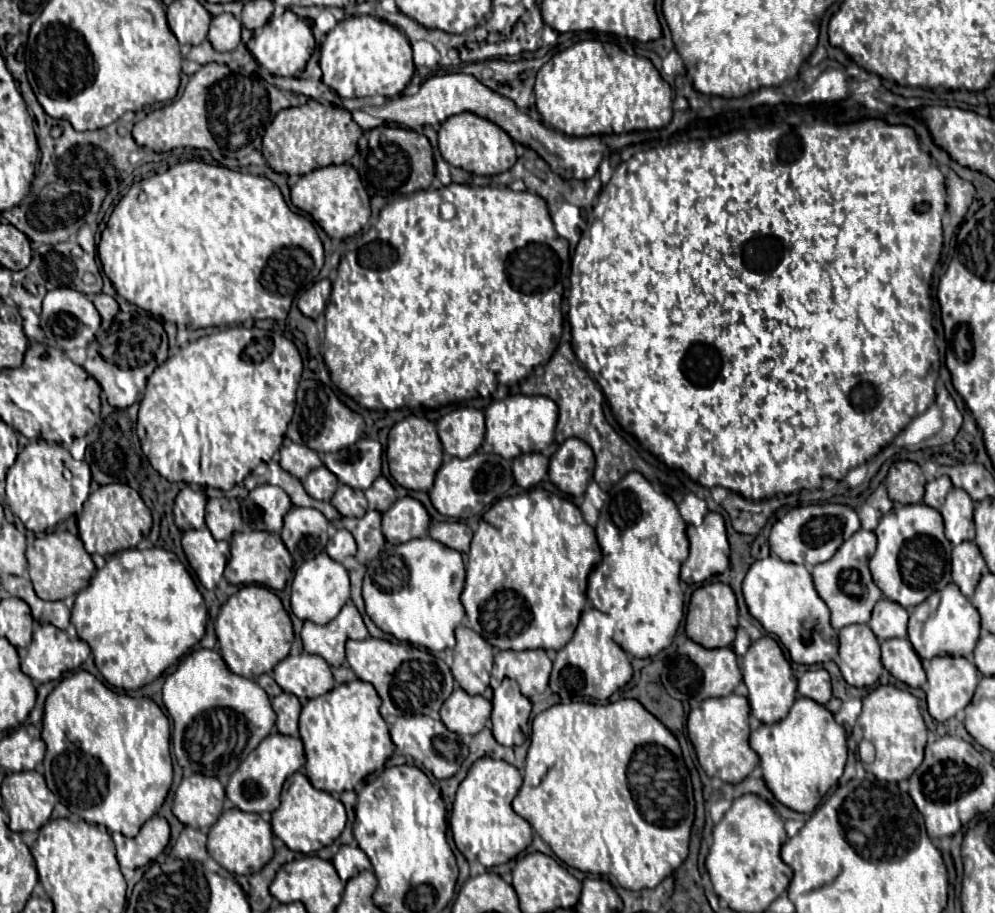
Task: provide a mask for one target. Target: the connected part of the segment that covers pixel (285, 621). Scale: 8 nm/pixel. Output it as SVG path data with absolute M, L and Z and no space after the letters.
M246 585L222 605L216 619L216 637L228 669L240 677L256 679L262 673L270 675L274 665L288 657L294 631L290 615L272 591L260 585Z

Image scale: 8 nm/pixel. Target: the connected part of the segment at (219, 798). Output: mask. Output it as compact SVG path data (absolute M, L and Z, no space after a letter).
M190 775L184 777L172 805L172 813L178 817L180 823L206 829L212 827L220 813L224 803L224 787L216 777L204 777L204 775Z

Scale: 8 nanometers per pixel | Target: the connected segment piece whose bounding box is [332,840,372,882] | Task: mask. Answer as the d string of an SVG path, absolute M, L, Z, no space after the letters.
M356 840L351 844L342 846L334 856L332 863L344 882L357 875L360 871L372 869L370 860L358 847Z

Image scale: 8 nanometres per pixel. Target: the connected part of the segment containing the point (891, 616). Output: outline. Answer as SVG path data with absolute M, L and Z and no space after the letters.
M880 599L872 611L872 619L870 619L868 627L878 637L878 641L886 641L892 637L906 639L908 613L898 603L888 601L888 599Z

